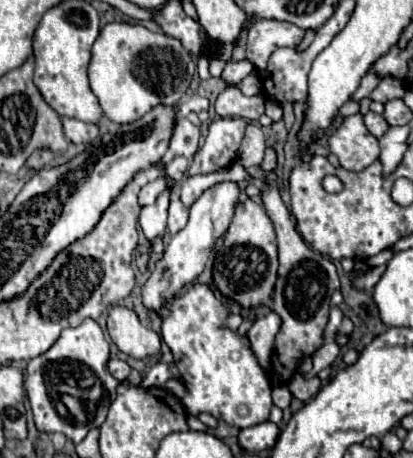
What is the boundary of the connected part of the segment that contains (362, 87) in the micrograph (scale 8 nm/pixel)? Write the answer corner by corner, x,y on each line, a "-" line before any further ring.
365,74
357,88
356,92
352,96
352,100
359,101
359,99
368,97
368,95
376,88
379,84
380,79
375,74

